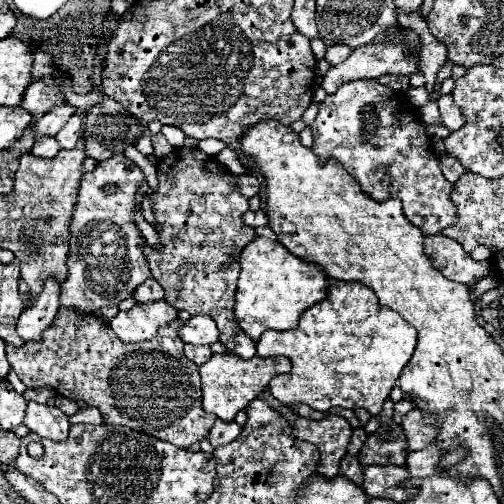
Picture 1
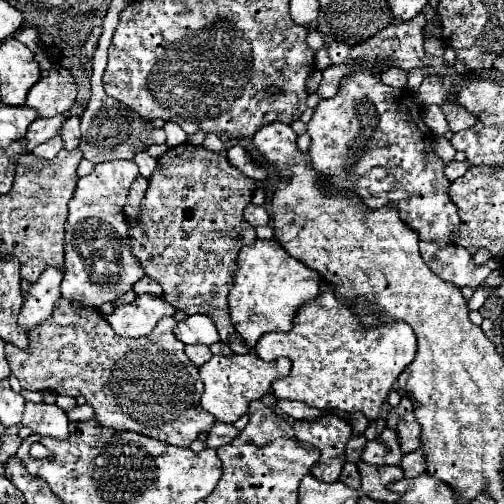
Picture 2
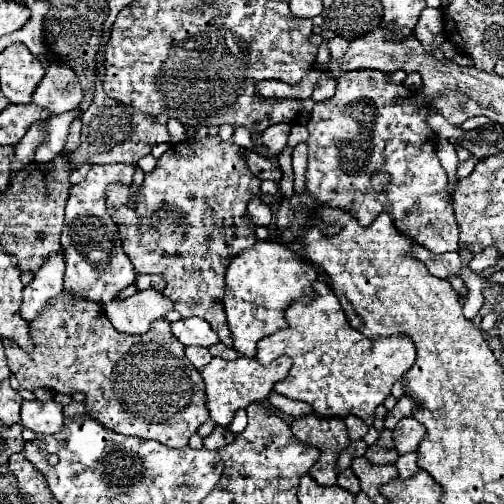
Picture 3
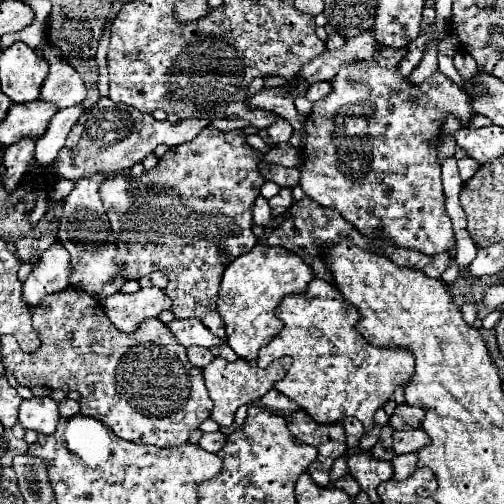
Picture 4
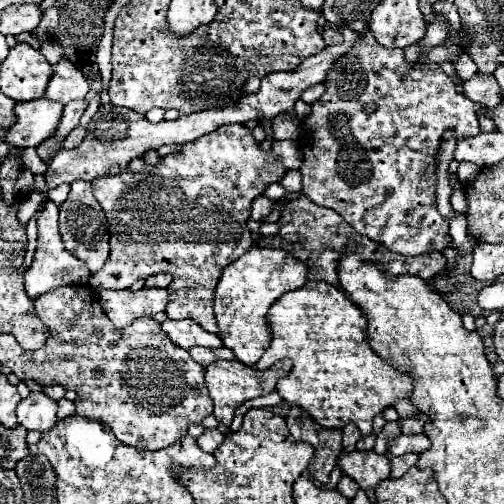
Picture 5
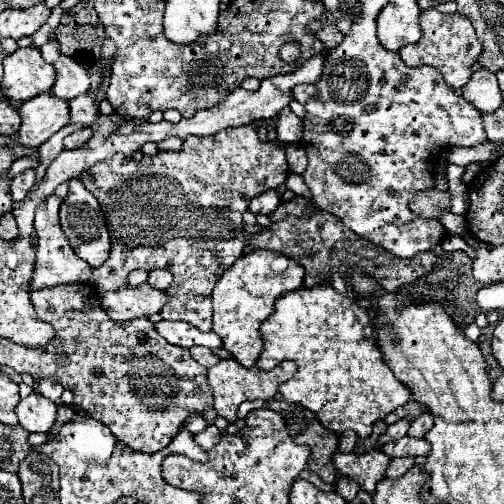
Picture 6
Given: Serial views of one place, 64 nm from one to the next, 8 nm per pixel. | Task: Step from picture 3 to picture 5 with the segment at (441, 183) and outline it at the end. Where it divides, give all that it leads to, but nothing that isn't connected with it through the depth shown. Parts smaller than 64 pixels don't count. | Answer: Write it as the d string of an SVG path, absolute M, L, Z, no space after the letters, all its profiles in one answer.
M366 30L360 36L360 44L328 72L326 92L312 104L312 112L302 128L302 194L314 204L336 210L358 234L404 256L442 252L450 246L448 222L436 208L438 144L448 128L454 128L456 138L476 136L480 128L474 102L456 90L452 78L438 64L410 68L402 50L380 46L370 30Z

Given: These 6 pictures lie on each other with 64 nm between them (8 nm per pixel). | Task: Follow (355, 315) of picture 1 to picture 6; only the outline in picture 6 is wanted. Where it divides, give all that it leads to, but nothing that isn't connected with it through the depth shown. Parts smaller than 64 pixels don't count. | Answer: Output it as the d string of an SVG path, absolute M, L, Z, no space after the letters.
M316 284L280 296L260 332L264 350L256 366L270 370L282 360L294 360L298 370L288 382L280 384L280 396L312 410L320 424L332 432L354 430L360 438L368 438L376 420L410 400L410 388L394 376L376 350L368 308L330 286Z

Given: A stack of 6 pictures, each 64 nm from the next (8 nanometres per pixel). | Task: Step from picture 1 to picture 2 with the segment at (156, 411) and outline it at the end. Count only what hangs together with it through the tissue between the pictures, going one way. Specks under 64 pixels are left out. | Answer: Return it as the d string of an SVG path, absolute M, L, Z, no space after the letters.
M60 298L54 306L52 318L42 322L30 332L30 344L26 350L20 350L13 344L5 344L5 355L8 364L22 388L26 390L50 390L66 396L84 396L86 402L96 410L96 420L102 426L116 430L132 430L172 446L186 448L190 446L200 432L208 432L216 420L200 406L202 380L198 368L184 354L184 344L174 336L178 320L164 318L146 338L120 338L114 334L112 326L100 316L94 308L82 308Z

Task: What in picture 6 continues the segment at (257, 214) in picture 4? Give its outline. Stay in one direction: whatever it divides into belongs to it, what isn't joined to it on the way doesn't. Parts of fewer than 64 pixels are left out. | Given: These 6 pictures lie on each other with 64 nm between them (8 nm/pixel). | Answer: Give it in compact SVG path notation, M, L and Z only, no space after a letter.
M268 190L268 192L252 198L250 212L252 214L266 214L266 216L270 216L276 210L278 204L280 204L280 196L274 190Z

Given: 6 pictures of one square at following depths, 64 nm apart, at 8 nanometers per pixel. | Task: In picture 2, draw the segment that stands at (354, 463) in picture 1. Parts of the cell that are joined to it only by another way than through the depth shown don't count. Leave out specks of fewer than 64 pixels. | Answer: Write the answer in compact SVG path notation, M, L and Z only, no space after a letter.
M346 462L344 468L342 468L342 474L340 474L340 480L344 484L348 484L350 488L358 490L360 488L360 472L358 472L358 466L354 462Z

